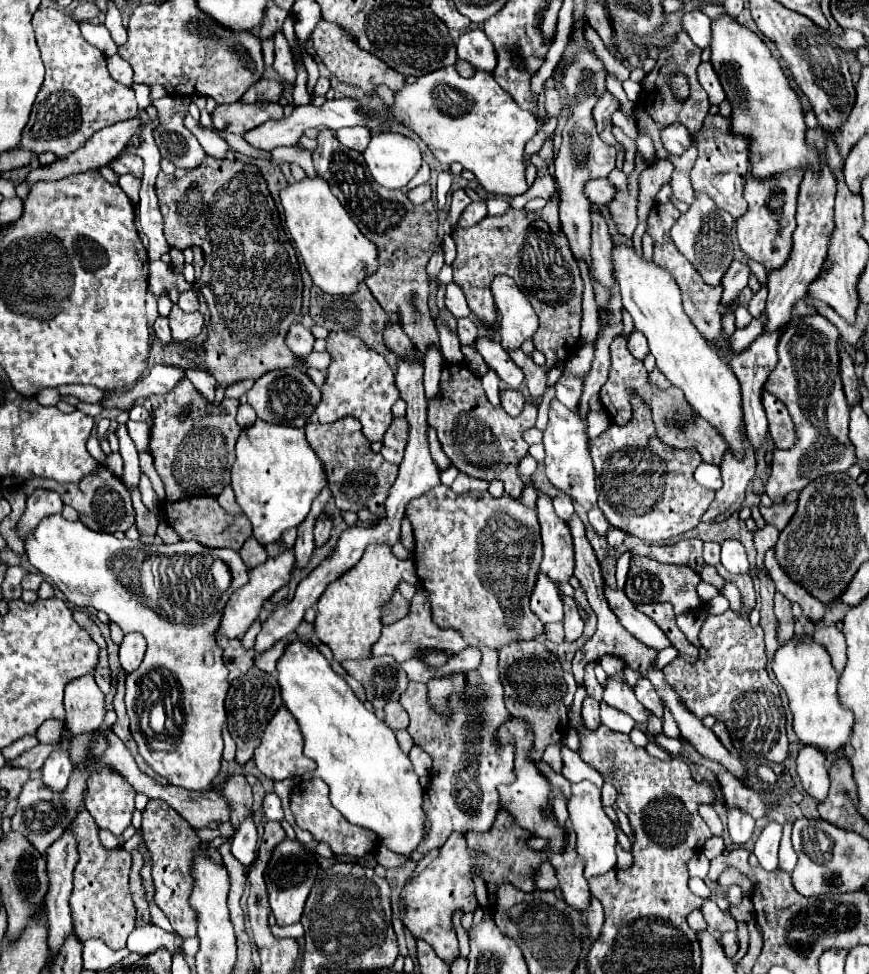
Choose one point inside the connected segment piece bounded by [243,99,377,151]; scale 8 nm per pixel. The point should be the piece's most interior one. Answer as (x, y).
(338, 113)

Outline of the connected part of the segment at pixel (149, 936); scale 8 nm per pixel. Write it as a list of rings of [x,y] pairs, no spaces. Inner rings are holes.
[[[155,925],[135,927],[127,939],[127,949],[137,955],[147,955],[157,947],[167,947],[171,953],[181,949],[183,939],[175,932],[167,932]]]

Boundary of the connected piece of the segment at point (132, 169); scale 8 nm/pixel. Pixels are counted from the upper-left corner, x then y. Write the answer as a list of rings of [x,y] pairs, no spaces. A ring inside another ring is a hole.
[[[121,153],[109,167],[119,175],[121,173],[131,173],[135,177],[143,175],[143,161],[141,161],[141,157],[133,155],[133,153]]]

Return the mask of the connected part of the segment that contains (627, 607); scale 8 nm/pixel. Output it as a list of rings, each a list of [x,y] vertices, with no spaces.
[[[605,585],[605,595],[607,595],[607,603],[611,607],[611,611],[615,611],[619,623],[631,633],[635,635],[639,641],[643,641],[645,645],[661,651],[665,649],[669,643],[669,639],[665,637],[665,633],[641,611],[635,609],[635,605],[627,599],[627,595],[623,591],[615,591],[609,585]]]

